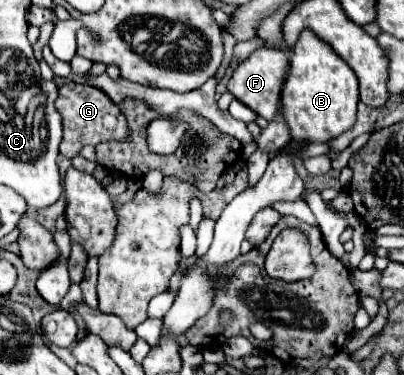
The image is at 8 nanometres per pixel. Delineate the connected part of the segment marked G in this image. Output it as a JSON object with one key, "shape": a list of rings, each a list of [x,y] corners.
{"shape":[[[74,81],[64,83],[56,99],[56,109],[64,119],[64,139],[60,143],[60,155],[68,159],[76,157],[84,145],[98,145],[102,141],[112,141],[112,139],[114,141],[128,139],[126,117],[120,113],[118,105],[114,105],[110,97],[106,97],[106,93],[102,93],[96,87],[90,87],[86,83],[80,85]]]}

